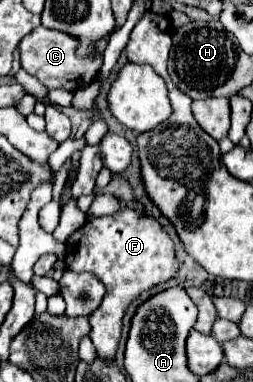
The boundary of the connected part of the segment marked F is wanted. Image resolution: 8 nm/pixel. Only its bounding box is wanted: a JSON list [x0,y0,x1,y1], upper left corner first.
[66,209,178,359]

